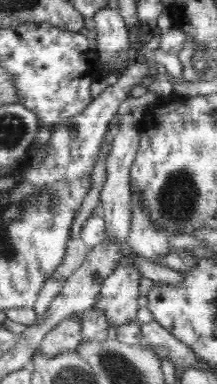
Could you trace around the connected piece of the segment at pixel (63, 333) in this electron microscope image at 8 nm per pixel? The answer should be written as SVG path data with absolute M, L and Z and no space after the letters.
M69 317L45 335L38 349L43 356L57 356L73 351L82 340L81 319Z

